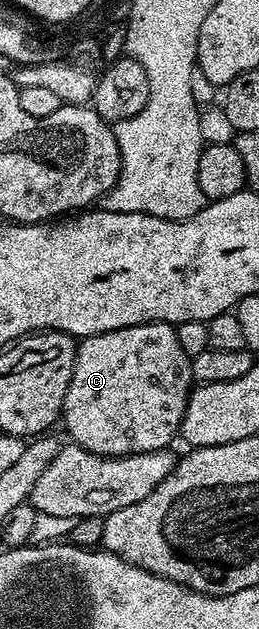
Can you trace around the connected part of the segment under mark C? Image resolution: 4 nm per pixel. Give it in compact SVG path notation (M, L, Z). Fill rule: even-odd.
M142 323L133 325L125 329L113 329L105 333L88 335L78 340L75 348L75 364L73 365L73 377L69 381L69 389L65 393L63 402L63 414L61 416L61 427L67 430L67 439L83 447L89 453L94 455L136 455L137 453L149 453L150 451L162 451L170 448L171 438L180 434L185 409L187 408L187 399L191 396L193 390L193 380L191 378L191 359L181 349L181 344L177 342L177 333L175 327L169 323Z

